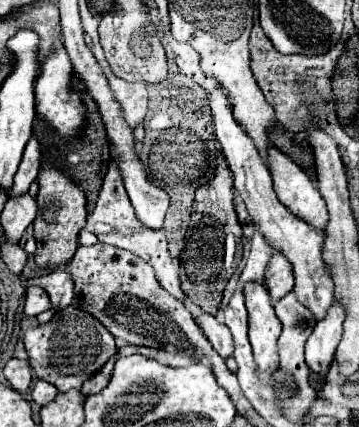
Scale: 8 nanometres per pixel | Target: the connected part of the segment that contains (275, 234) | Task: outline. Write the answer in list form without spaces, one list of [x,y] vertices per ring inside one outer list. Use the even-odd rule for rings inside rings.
[[[220,89],[216,91],[216,97],[210,101],[210,109],[212,109],[212,119],[214,119],[216,139],[220,141],[224,157],[228,161],[228,167],[234,173],[234,187],[240,191],[240,195],[248,207],[248,213],[254,219],[260,233],[264,235],[264,239],[270,245],[276,245],[290,259],[292,271],[296,277],[294,291],[296,291],[298,301],[304,307],[308,307],[316,319],[322,319],[322,315],[326,315],[326,307],[334,301],[334,281],[330,277],[328,265],[322,259],[324,235],[320,231],[316,231],[314,227],[306,225],[288,207],[284,207],[278,201],[278,197],[272,189],[272,177],[270,177],[268,167],[264,165],[262,157],[258,155],[254,143],[250,143],[250,137],[234,121],[232,113],[230,113],[230,101],[226,99],[226,95]]]

